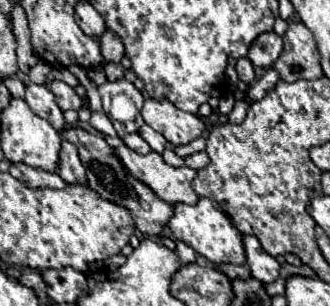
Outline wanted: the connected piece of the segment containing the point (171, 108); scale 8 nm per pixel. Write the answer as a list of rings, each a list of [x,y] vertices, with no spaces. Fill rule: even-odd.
[[[146,98],[142,118],[172,144],[188,144],[204,134],[204,122],[190,112],[178,110],[170,100]]]

